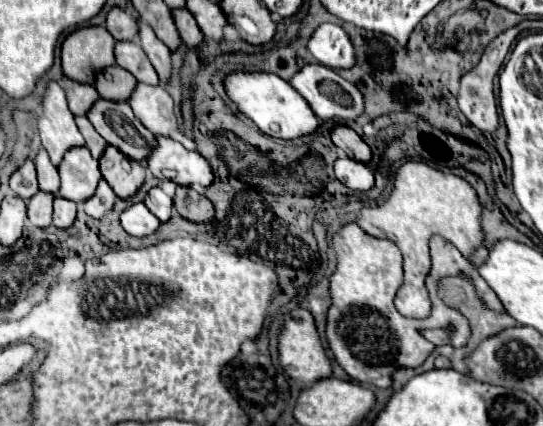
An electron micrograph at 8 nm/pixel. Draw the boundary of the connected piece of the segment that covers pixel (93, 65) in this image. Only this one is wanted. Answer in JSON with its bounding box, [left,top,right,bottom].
[63,27,115,83]

